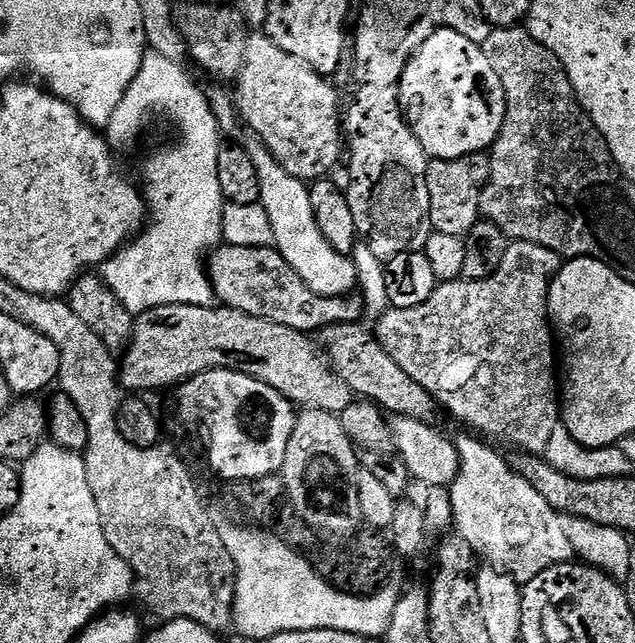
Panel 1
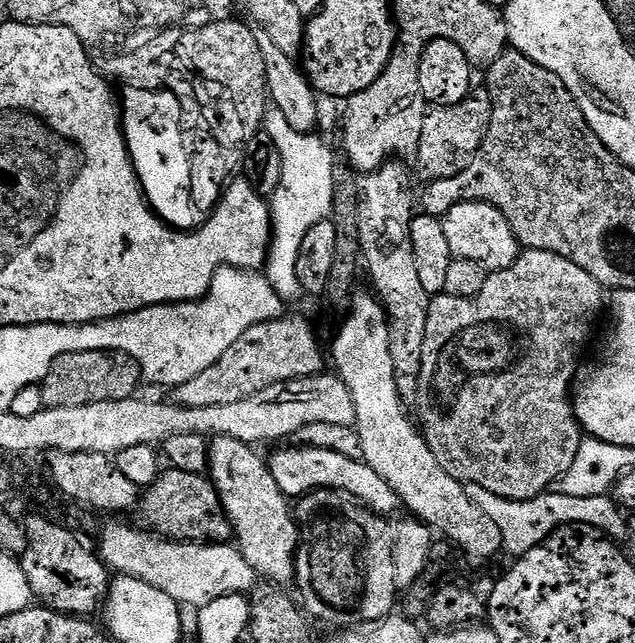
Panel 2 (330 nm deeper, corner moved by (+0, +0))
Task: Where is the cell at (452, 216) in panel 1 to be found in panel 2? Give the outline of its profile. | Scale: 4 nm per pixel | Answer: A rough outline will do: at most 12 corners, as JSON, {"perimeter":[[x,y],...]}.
{"perimeter":[[487,91],[433,107],[414,159],[429,181],[466,170],[492,117]]}

